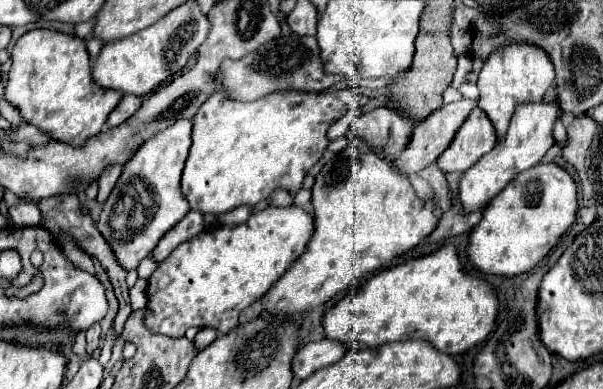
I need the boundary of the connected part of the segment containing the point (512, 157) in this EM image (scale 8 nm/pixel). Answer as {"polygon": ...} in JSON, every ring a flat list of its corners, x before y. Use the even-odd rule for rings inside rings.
{"polygon":[[544,100,526,102,526,104,516,106,504,140,498,140,494,150,482,156,482,160,478,160,460,178,460,202,464,206,464,212,486,206,510,180,514,180,516,174,520,174,522,170,528,170,530,166,542,160,542,156,554,146,552,130,560,112,562,110,556,100,554,102,544,102]]}

